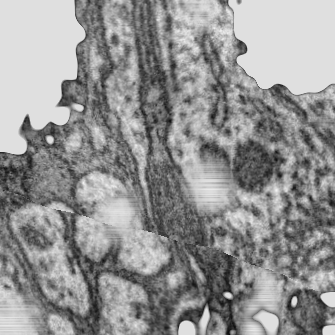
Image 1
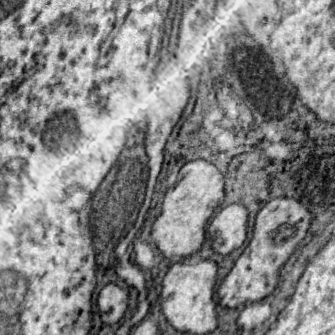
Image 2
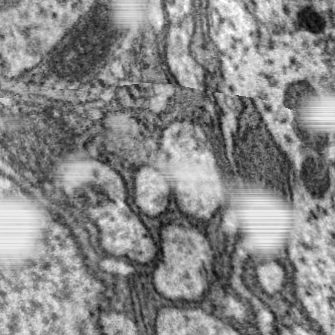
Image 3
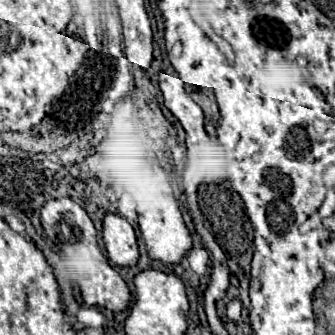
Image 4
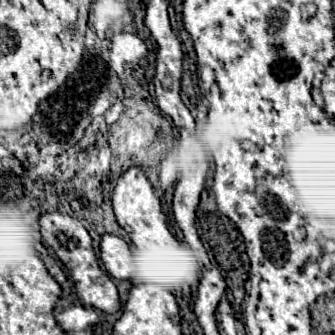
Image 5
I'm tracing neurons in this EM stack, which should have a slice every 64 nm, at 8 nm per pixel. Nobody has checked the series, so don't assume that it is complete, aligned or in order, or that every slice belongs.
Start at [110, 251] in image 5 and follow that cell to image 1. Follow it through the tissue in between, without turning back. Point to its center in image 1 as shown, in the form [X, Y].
[93, 240]

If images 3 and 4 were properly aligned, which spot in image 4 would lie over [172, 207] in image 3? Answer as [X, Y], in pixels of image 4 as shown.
[138, 251]

